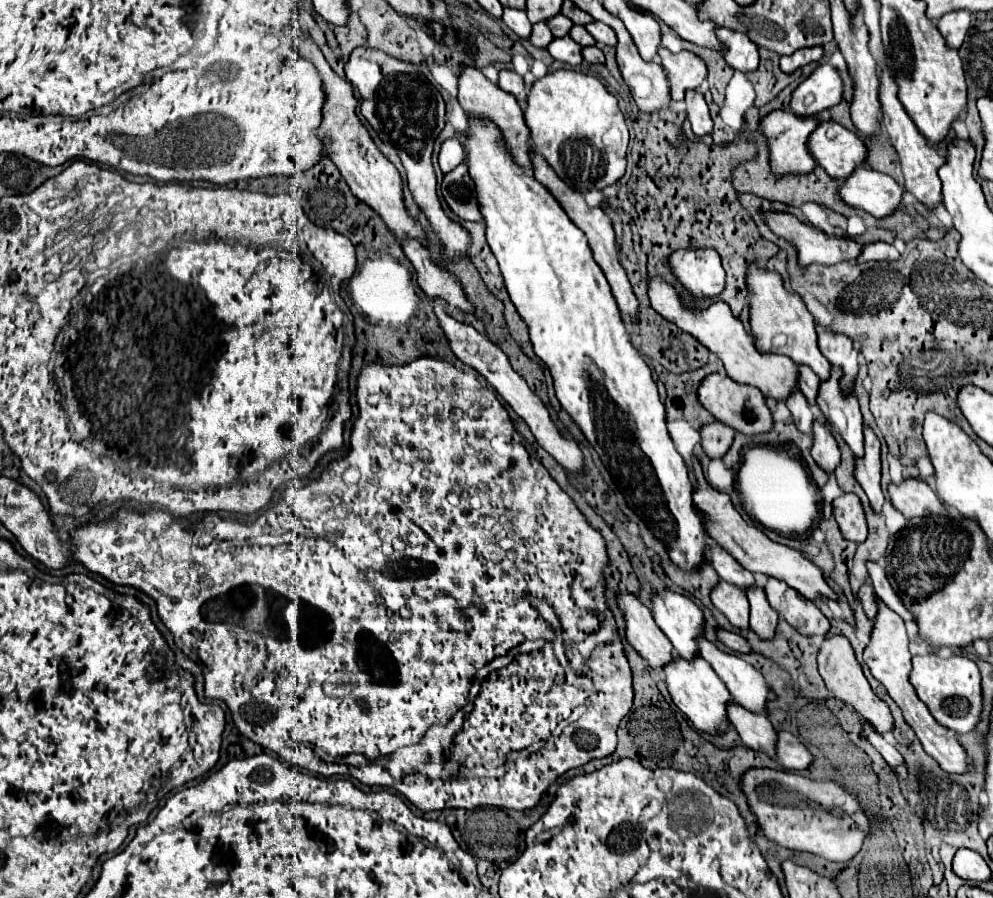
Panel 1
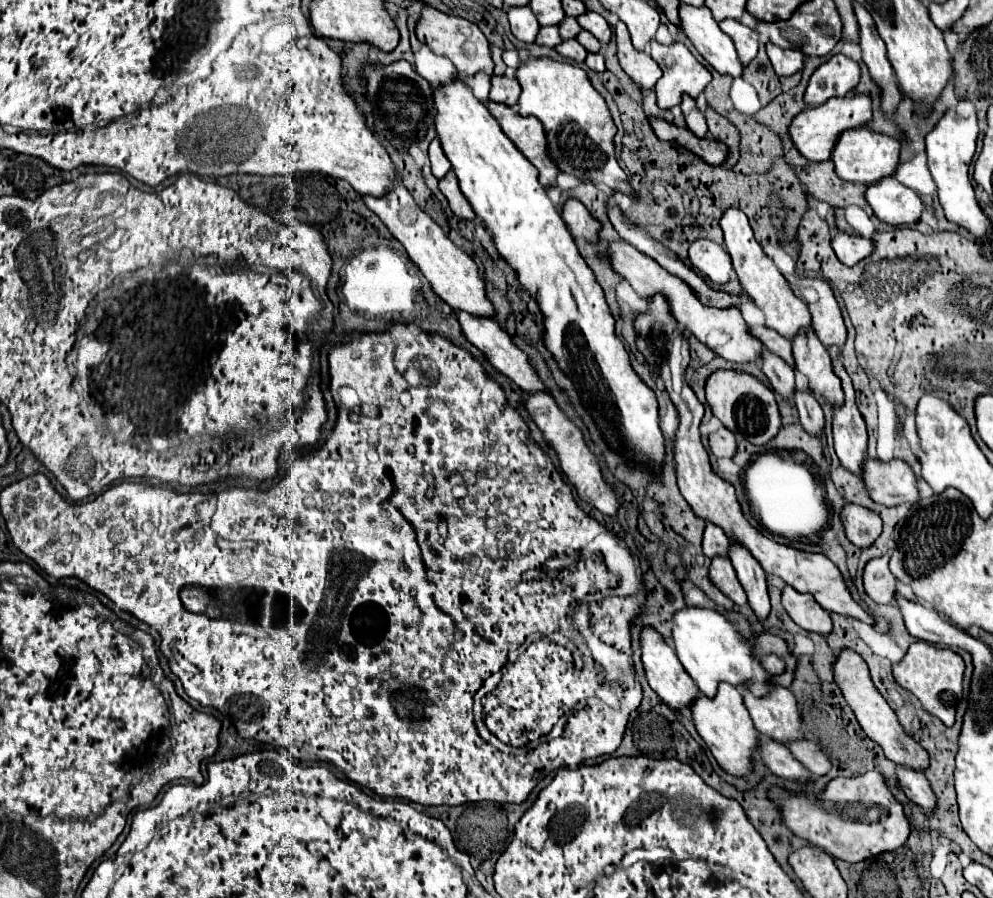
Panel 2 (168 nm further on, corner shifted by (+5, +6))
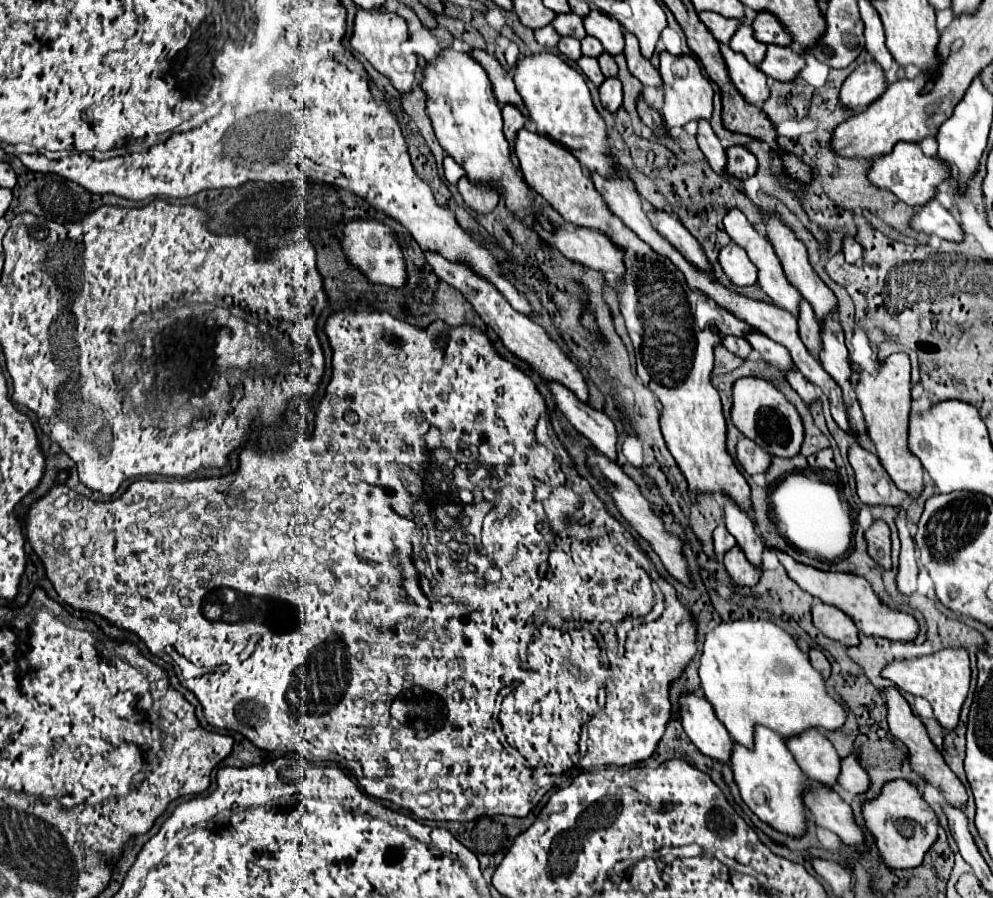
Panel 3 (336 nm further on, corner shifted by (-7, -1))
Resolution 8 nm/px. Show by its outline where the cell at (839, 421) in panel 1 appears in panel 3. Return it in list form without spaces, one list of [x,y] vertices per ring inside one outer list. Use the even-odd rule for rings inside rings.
[[[801,301],[801,313],[799,313],[799,337],[805,343],[805,347],[811,351],[811,355],[819,357],[821,343],[819,343],[819,321],[807,301]]]

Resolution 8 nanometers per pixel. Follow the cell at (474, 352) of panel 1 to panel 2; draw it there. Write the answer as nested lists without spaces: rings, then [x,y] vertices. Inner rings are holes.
[[[539,392],[539,396],[527,396],[527,394],[523,394],[523,396],[525,396],[527,412],[535,420],[535,424],[543,430],[545,438],[553,444],[553,448],[555,448],[555,452],[559,456],[561,468],[563,468],[565,476],[569,478],[569,482],[575,484],[579,498],[593,504],[599,512],[603,512],[607,516],[617,516],[617,510],[619,510],[617,496],[615,496],[613,488],[605,482],[605,478],[601,474],[601,468],[599,468],[599,460],[589,450],[589,446],[587,446],[587,442],[583,438],[583,432],[567,418],[567,414],[563,410],[559,410],[559,406],[555,404],[555,400],[549,394]]]

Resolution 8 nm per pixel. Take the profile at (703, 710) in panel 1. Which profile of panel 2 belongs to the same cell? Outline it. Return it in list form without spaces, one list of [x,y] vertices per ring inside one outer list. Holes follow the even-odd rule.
[[[719,684],[719,692],[715,700],[703,700],[703,696],[699,696],[695,704],[691,704],[691,714],[693,714],[693,722],[699,736],[709,746],[717,764],[731,776],[745,778],[753,770],[753,756],[759,748],[761,736],[753,726],[753,720],[743,704],[741,692],[727,684]]]

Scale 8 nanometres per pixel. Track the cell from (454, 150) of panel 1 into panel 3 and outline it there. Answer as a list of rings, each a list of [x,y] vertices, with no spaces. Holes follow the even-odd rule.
[[[449,155],[443,159],[443,171],[445,171],[445,179],[449,183],[453,183],[453,185],[465,175],[465,171],[461,169],[461,165],[457,165]]]

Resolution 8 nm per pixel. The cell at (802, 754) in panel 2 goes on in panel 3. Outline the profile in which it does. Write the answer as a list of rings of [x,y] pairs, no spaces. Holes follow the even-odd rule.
[[[849,755],[849,757],[843,757],[843,759],[841,759],[839,785],[841,785],[845,791],[853,793],[853,795],[867,791],[867,787],[869,787],[869,775],[867,775],[867,771],[859,765],[857,755]]]

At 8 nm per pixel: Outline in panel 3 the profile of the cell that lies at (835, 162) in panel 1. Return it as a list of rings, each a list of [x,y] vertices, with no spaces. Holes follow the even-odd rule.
[[[899,141],[891,153],[875,157],[867,171],[867,179],[877,189],[887,189],[895,193],[901,201],[905,201],[911,207],[927,203],[935,195],[937,185],[945,177],[949,177],[949,167],[945,163],[941,163],[937,157],[925,157],[919,143],[907,143],[907,141]]]

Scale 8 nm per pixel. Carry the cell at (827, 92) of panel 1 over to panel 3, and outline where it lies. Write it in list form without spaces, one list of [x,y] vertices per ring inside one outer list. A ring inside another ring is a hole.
[[[861,63],[841,85],[839,103],[849,111],[863,111],[885,91],[885,71],[875,63]]]

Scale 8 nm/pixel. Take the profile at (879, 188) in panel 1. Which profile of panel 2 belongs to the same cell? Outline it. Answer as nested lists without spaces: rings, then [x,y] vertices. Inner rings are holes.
[[[895,178],[881,180],[867,188],[867,202],[871,204],[875,216],[893,226],[917,224],[925,204],[921,198]]]

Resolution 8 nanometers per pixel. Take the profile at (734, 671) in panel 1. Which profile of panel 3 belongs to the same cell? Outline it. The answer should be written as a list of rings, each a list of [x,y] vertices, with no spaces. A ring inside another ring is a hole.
[[[803,731],[799,739],[785,739],[787,749],[795,757],[801,771],[817,783],[833,787],[839,775],[839,755],[821,731]]]

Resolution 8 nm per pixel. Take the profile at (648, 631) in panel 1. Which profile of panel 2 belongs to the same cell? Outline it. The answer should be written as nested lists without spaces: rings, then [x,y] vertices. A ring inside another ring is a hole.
[[[643,628],[641,644],[643,644],[643,666],[645,666],[645,674],[647,674],[649,686],[657,692],[661,702],[665,702],[673,712],[689,710],[691,704],[699,696],[699,688],[695,688],[691,676],[679,664],[679,658],[675,656],[675,650],[653,628]]]

